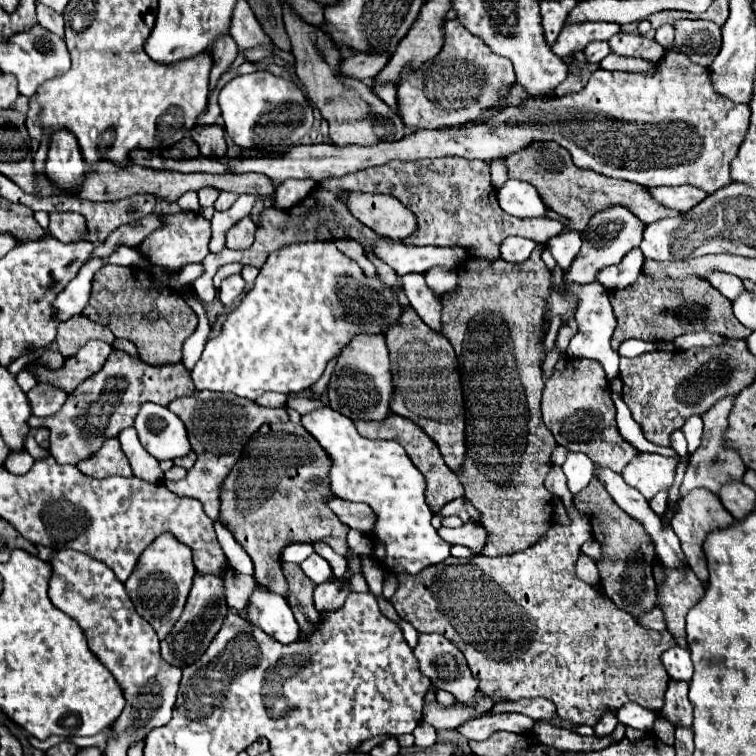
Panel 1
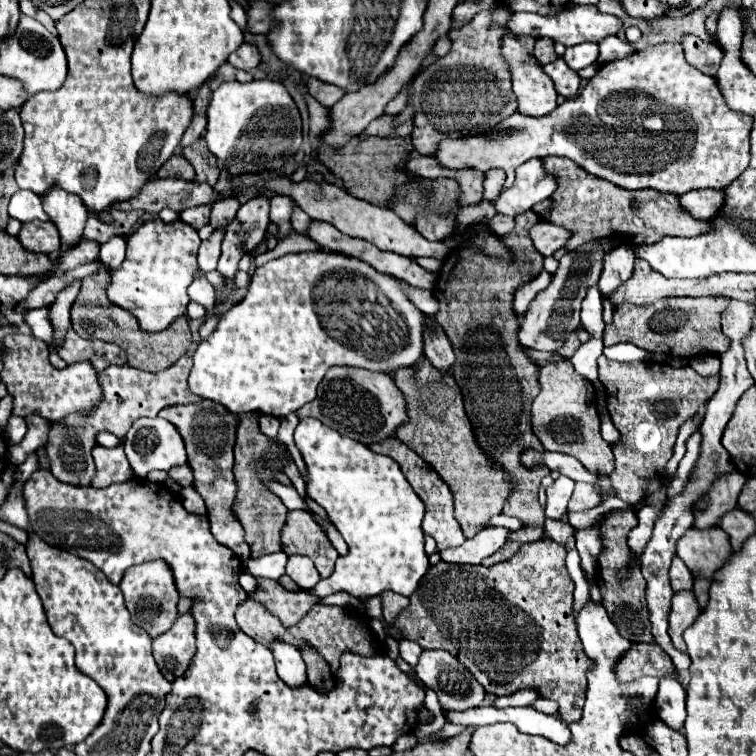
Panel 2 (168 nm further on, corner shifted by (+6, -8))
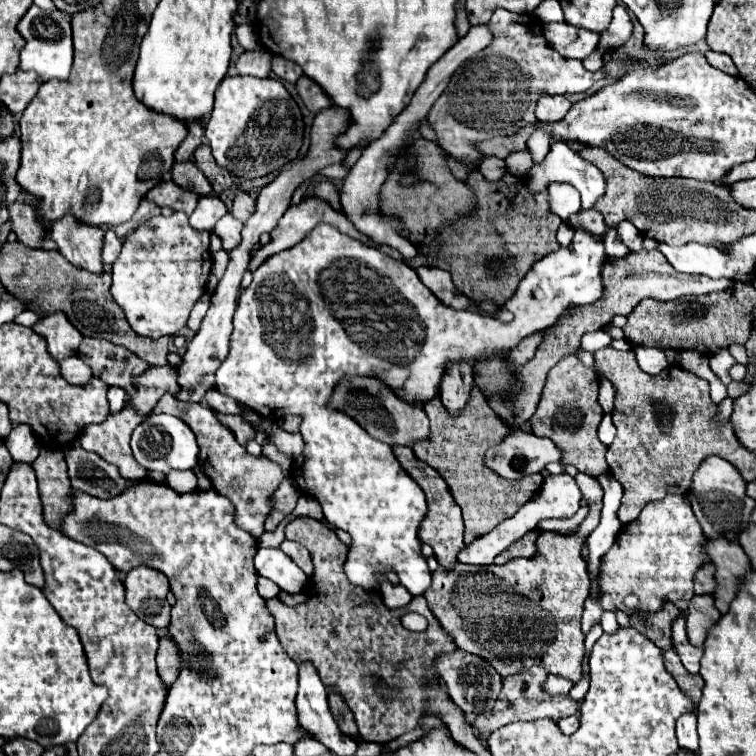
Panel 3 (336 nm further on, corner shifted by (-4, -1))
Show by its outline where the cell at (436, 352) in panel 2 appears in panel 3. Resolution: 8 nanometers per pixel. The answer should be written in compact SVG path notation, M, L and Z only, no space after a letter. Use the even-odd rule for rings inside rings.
M466 361L454 363L450 365L450 369L446 369L446 373L442 375L442 383L440 383L440 395L442 395L442 403L450 413L458 413L470 395L474 381L472 381L472 365Z

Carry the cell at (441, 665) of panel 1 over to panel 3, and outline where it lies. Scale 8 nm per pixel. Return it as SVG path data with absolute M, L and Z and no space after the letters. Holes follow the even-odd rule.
M456 649L454 653L442 653L442 657L434 659L436 673L448 687L450 699L468 715L480 715L494 707L494 701L502 689L502 677L496 673L496 669L484 661L482 657L470 655L462 649Z

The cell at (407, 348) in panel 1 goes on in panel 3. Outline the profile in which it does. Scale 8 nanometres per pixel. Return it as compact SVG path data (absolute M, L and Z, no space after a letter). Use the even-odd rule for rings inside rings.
M472 387L470 401L458 415L452 415L448 409L444 409L440 395L434 401L426 401L424 411L430 419L430 437L426 437L426 441L418 441L418 445L412 445L412 451L418 459L426 461L446 479L456 503L462 509L466 527L464 543L470 545L476 537L486 535L500 521L512 517L542 487L544 477L541 473L535 473L522 479L504 479L492 469L486 469L486 449L502 443L510 429L490 409L478 387Z

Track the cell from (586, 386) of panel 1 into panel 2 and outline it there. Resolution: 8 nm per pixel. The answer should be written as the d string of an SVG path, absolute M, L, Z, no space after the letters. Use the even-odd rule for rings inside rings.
M562 360L558 364L548 362L544 368L540 368L540 378L538 380L540 380L540 394L532 402L532 432L536 434L540 444L546 450L574 456L592 474L612 474L612 468L614 468L612 448L600 436L600 420L598 420L598 414L596 414L596 408L594 408L594 402L592 402L592 398L594 398L592 384L572 368L570 360Z

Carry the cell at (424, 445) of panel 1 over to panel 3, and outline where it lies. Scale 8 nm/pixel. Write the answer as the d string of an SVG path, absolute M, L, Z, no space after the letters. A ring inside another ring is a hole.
M396 445L394 447L394 455L400 461L400 465L404 467L406 473L410 473L410 477L422 487L422 491L426 493L426 501L428 501L428 515L422 521L422 529L420 529L420 537L424 543L432 545L434 555L438 559L440 565L444 565L446 569L452 567L452 563L456 563L456 555L458 549L464 547L464 521L462 521L462 511L458 509L458 503L454 501L450 487L446 485L444 477L440 477L440 473L436 473L436 469L432 469L430 465L426 465L424 461L418 461L418 457L414 457L414 451L406 445Z

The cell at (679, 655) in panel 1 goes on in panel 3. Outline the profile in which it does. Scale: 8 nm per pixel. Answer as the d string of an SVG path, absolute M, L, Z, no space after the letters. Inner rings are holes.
M684 713L678 721L676 721L676 737L680 747L690 749L690 751L698 751L698 735L696 735L696 713Z

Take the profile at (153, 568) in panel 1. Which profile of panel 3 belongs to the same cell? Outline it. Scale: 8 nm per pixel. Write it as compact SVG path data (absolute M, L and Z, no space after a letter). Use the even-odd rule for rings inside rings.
M140 565L132 569L124 581L126 603L130 609L146 623L164 631L170 625L170 603L166 595L170 593L170 581L164 573Z

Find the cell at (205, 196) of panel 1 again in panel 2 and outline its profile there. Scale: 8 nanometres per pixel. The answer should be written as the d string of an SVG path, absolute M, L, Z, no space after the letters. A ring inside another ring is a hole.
M204 204L204 206L196 206L196 208L188 208L184 212L180 212L178 216L182 222L190 224L194 230L200 230L202 226L208 224L208 218L210 218L210 206Z

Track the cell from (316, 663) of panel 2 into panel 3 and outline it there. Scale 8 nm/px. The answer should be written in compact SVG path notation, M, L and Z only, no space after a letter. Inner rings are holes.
M328 689L328 705L330 705L330 711L332 711L332 715L334 715L334 719L336 719L336 723L338 723L342 733L346 733L346 735L358 733L356 723L354 723L354 715L352 715L352 711L346 705L342 695L338 695L332 689Z

